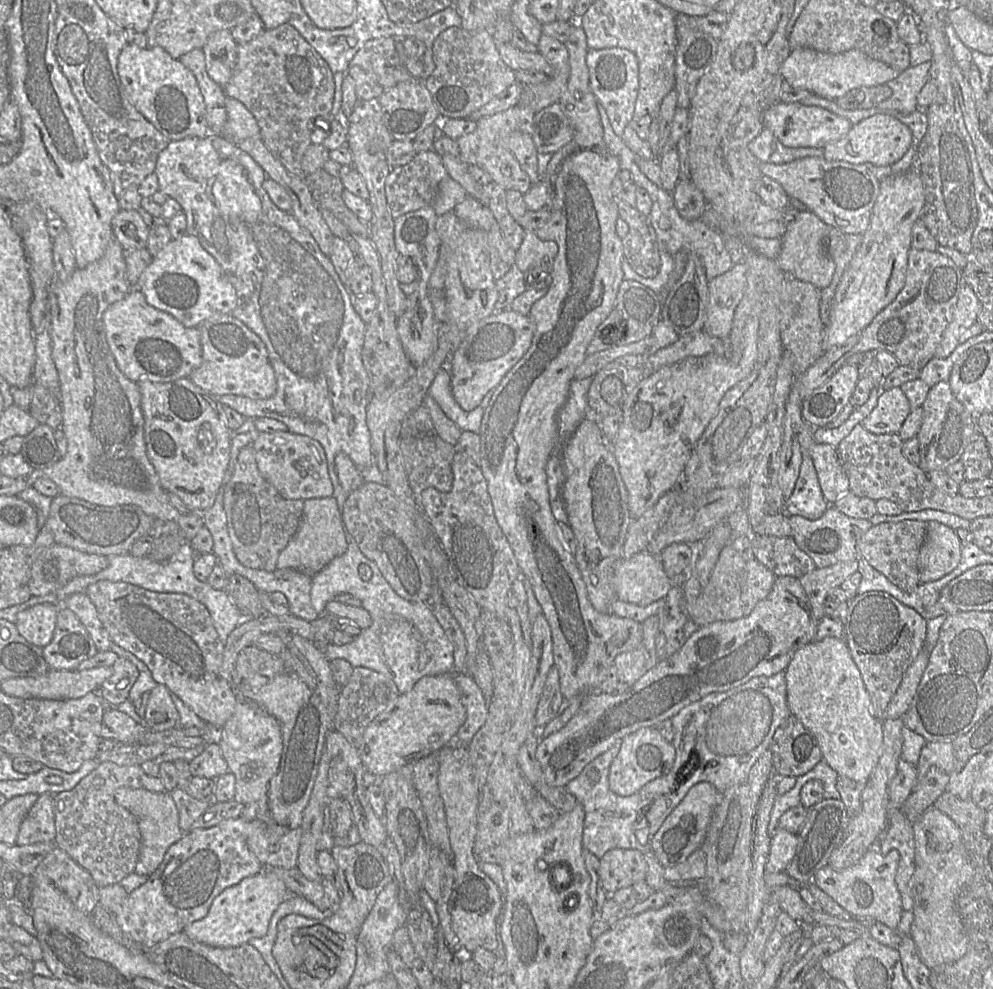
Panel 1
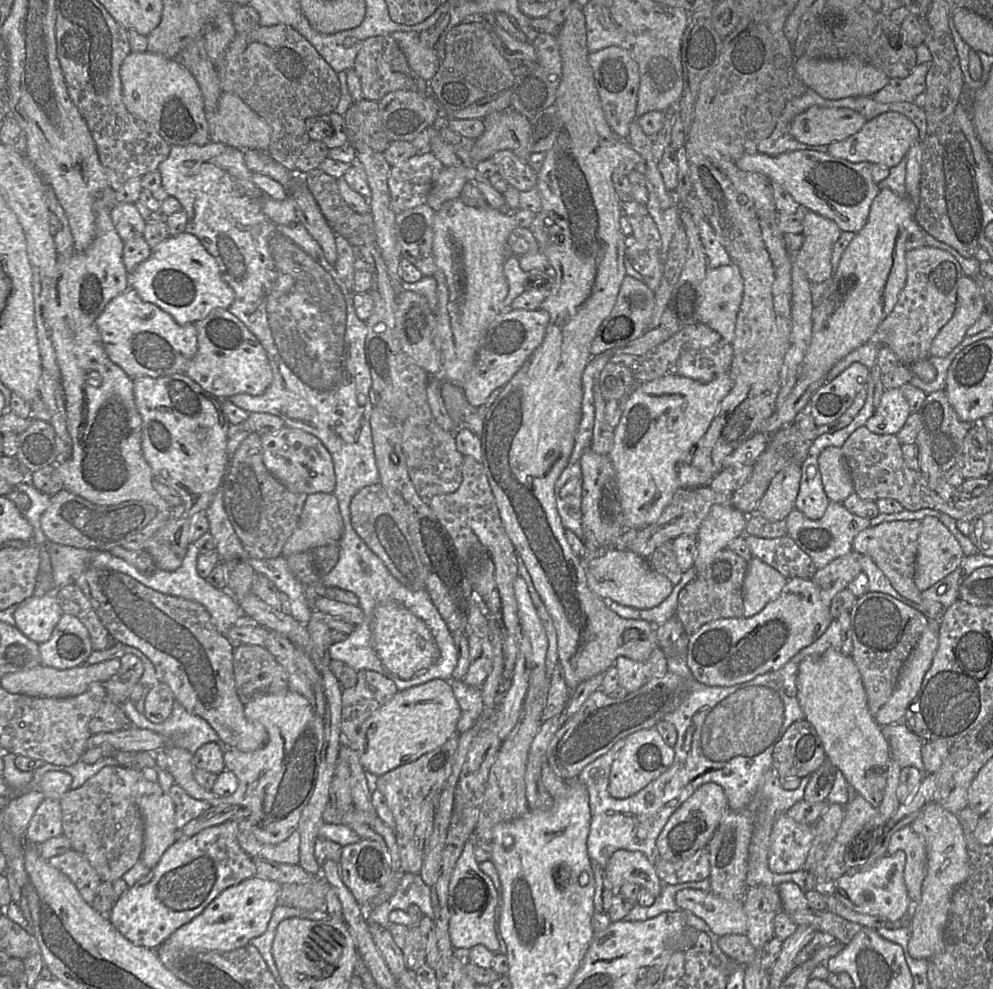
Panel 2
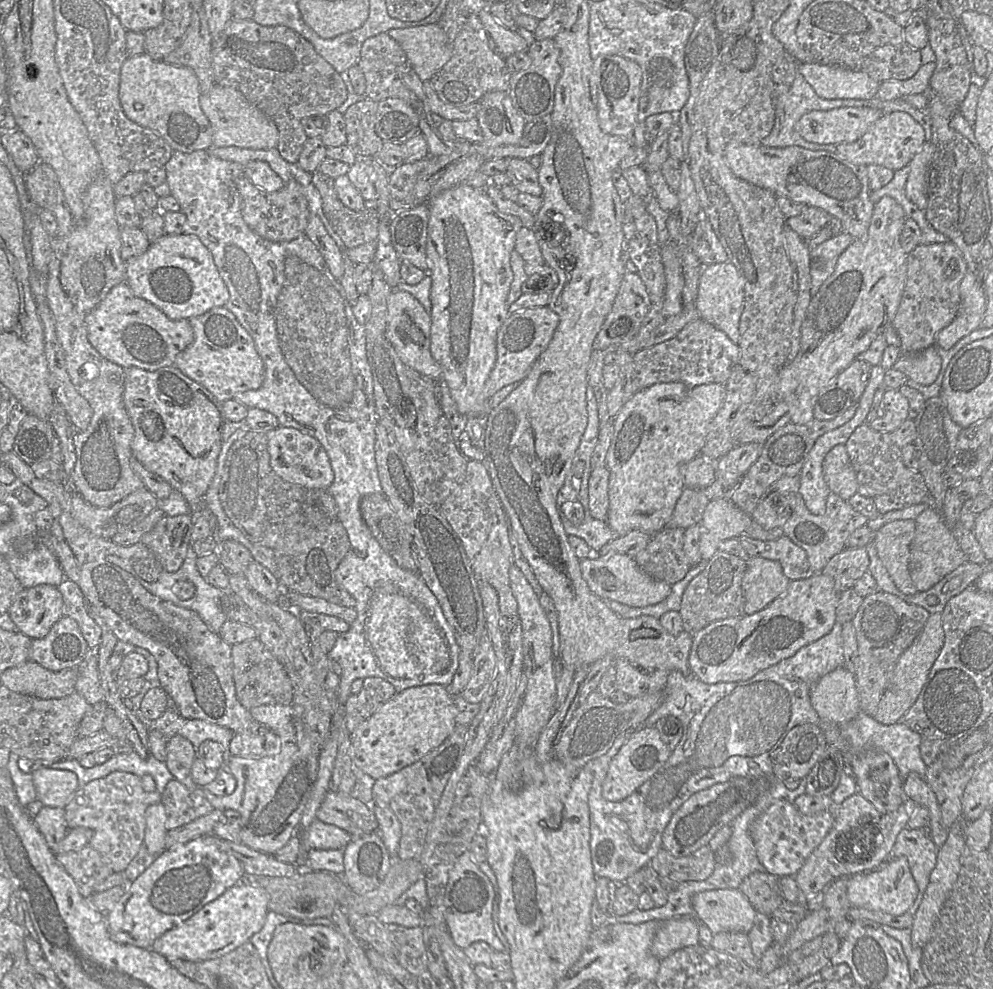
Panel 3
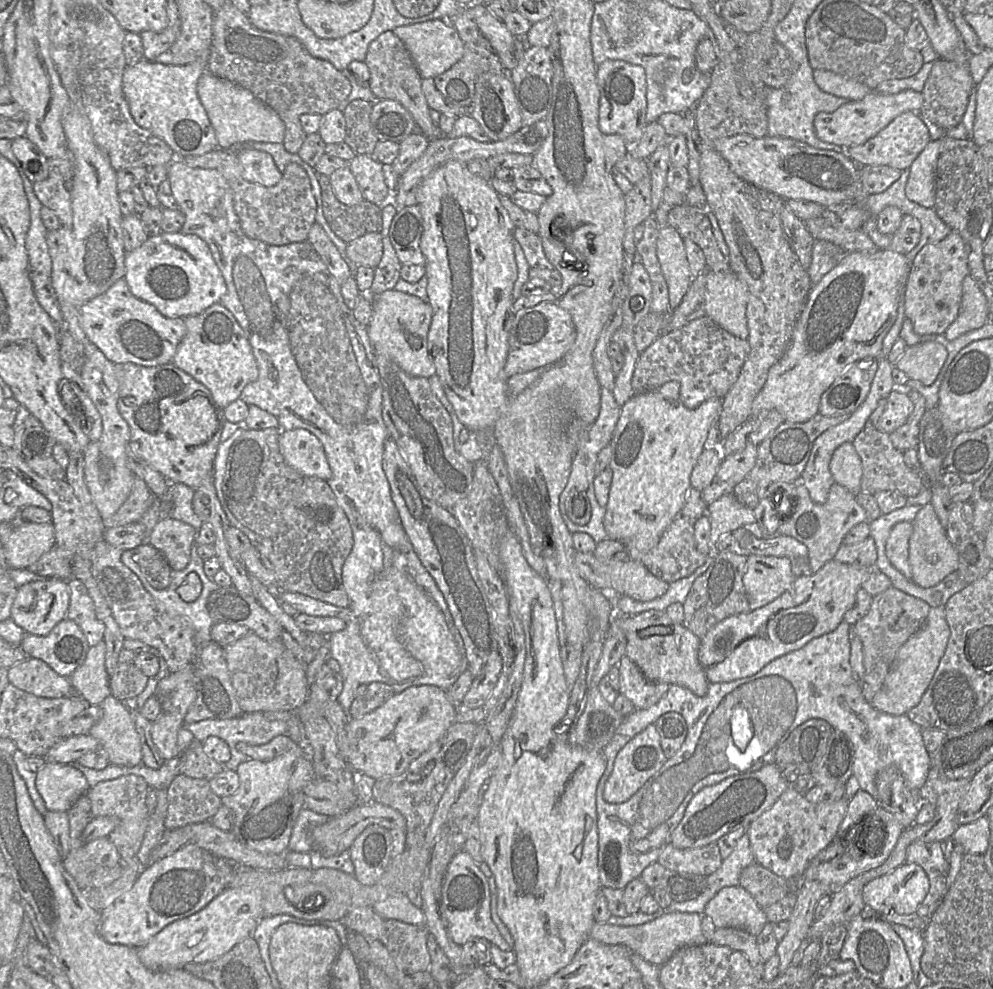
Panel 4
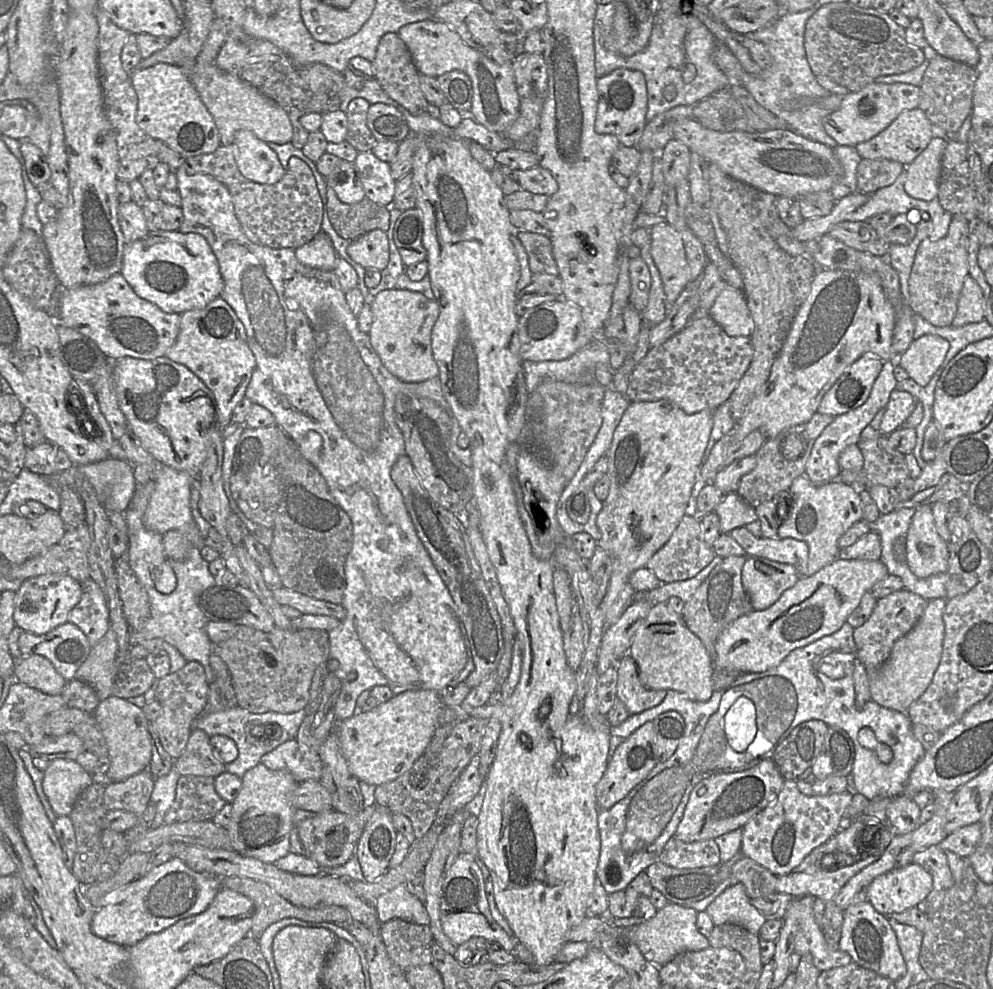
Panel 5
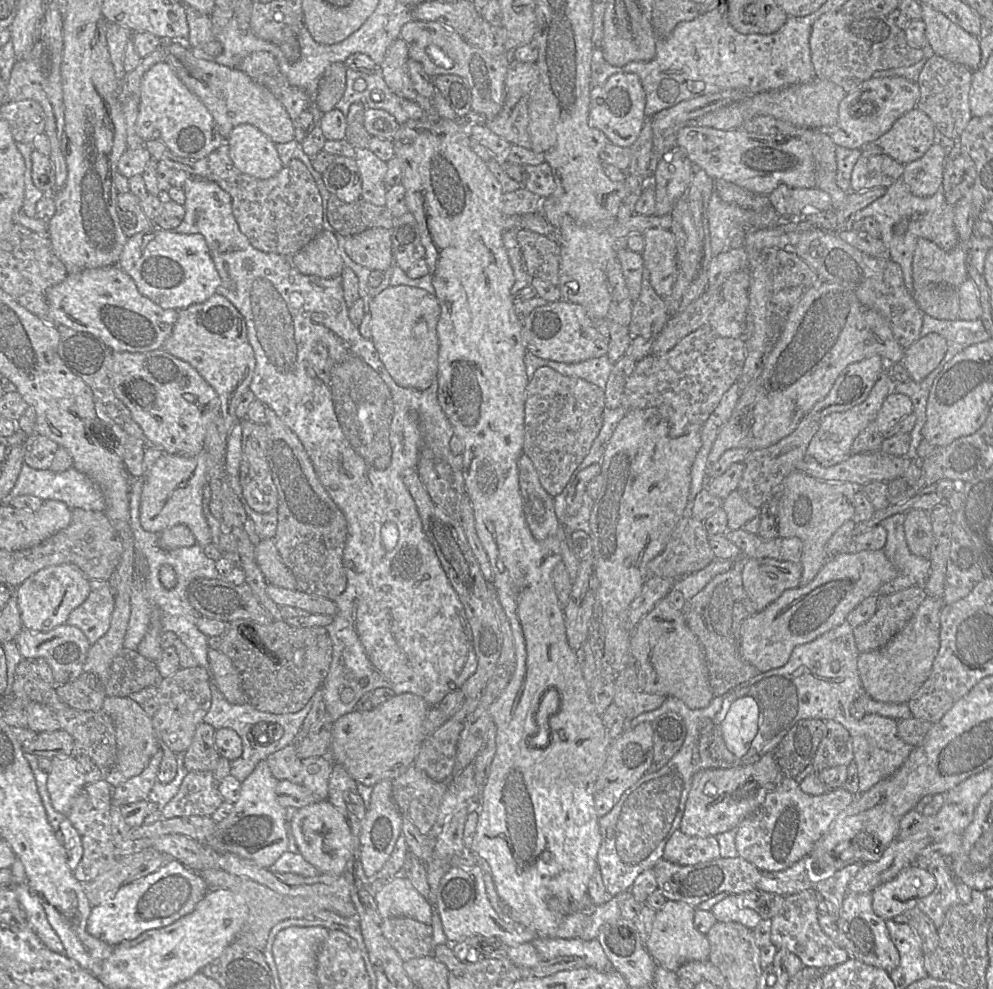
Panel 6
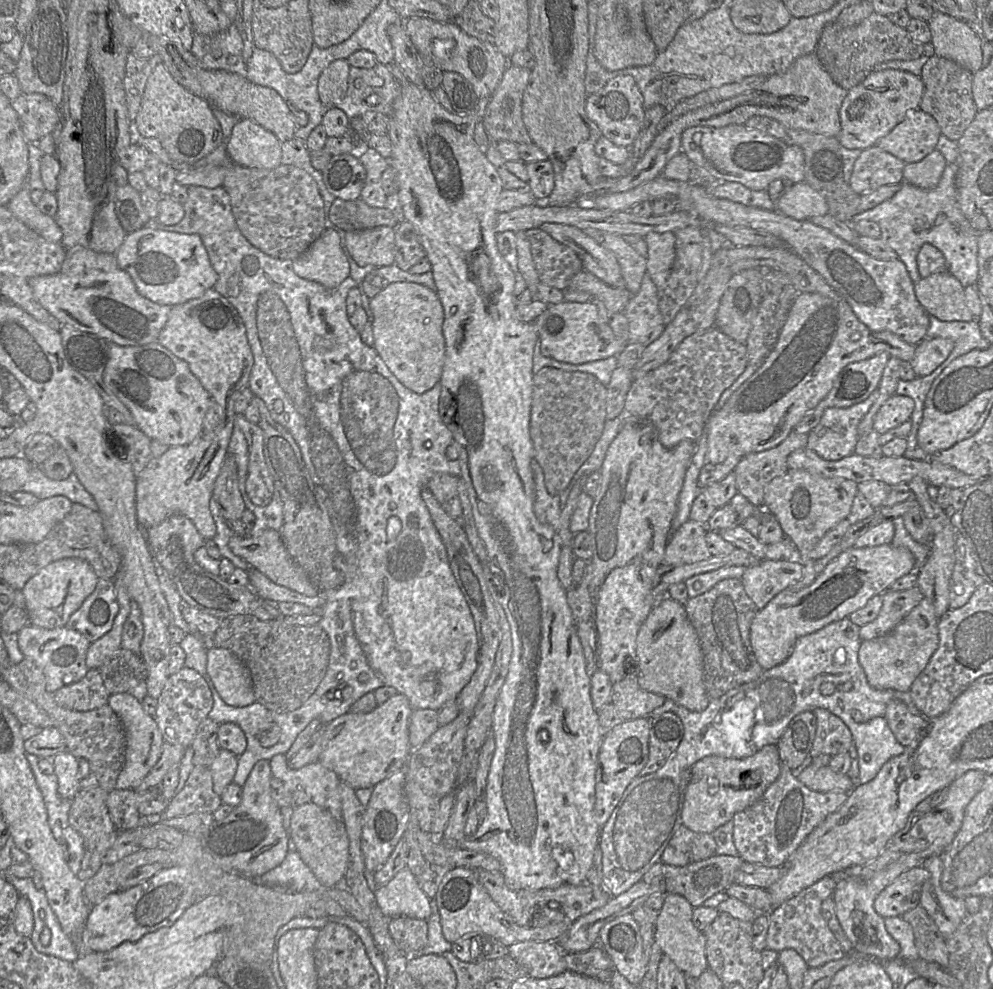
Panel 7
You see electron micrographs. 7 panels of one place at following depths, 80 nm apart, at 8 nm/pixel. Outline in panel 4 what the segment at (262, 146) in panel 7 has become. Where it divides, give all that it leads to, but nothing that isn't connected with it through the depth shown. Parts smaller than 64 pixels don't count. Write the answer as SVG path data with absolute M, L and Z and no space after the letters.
M242 148L238 150L238 160L243 177L250 182L272 187L283 177L273 157L267 152Z

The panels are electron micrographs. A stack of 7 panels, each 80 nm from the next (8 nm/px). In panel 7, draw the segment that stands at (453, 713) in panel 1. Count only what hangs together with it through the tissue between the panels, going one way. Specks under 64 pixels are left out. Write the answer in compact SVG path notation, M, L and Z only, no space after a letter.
M397 693L373 711L346 713L325 726L323 750L318 761L353 789L373 788L395 772L406 769L412 752L408 723L413 711L409 700Z

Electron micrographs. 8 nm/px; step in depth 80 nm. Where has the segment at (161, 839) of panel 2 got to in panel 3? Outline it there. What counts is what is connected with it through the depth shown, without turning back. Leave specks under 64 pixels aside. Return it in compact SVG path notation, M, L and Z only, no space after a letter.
M162 802L150 805L145 811L146 829L144 845L153 856L159 856L165 851L166 810Z

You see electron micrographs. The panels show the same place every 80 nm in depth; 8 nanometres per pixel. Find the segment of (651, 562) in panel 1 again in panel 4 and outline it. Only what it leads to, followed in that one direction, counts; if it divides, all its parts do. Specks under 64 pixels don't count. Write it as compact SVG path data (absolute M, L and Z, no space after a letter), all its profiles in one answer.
M575 551L573 562L579 575L588 585L602 591L603 595L609 599L627 596L637 601L646 602L662 596L669 587L668 583L651 574L640 561L628 559L626 561L603 563L593 553L585 554Z

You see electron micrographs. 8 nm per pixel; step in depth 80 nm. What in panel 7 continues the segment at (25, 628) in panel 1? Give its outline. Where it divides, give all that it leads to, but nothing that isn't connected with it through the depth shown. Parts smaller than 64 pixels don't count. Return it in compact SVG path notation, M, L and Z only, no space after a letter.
M63 558L49 563L31 577L21 589L25 598L28 624L45 629L66 626L70 616L77 611L95 590L99 577L92 566L80 558Z

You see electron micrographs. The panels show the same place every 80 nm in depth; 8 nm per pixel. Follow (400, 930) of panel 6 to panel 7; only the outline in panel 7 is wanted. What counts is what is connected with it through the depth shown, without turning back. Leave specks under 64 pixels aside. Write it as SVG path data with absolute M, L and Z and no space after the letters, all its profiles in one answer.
M398 916L388 920L388 931L395 944L405 955L422 950L428 941L428 921Z

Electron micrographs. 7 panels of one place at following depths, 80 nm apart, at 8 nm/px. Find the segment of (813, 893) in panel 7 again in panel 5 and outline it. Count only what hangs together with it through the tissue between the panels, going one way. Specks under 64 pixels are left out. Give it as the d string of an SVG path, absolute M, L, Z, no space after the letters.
M811 895L795 897L797 905L798 930L794 941L794 951L801 957L810 955L813 964L820 971L846 966L852 962L850 955L840 949L832 950L827 945L823 932L815 920L813 906L815 897Z

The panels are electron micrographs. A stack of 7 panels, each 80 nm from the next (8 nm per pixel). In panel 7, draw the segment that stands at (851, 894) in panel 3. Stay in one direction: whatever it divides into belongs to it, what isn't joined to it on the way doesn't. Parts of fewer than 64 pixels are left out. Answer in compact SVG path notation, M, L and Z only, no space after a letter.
M922 865L912 867L901 873L876 897L875 911L883 918L902 916L919 906L924 883L931 873Z

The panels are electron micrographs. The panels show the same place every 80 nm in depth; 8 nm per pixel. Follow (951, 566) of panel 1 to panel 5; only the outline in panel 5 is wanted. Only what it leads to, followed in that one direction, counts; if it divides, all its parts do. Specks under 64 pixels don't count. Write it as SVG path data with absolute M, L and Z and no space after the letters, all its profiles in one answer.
M918 505L906 535L909 569L918 578L928 578L946 572L948 559L948 543L936 530L931 505Z

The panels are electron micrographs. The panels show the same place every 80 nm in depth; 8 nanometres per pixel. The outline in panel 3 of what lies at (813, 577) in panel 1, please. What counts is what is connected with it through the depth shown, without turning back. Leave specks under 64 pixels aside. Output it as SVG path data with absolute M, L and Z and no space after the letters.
M866 547L845 548L834 555L821 572L834 579L837 592L843 592L852 588L854 583L868 571L869 562Z

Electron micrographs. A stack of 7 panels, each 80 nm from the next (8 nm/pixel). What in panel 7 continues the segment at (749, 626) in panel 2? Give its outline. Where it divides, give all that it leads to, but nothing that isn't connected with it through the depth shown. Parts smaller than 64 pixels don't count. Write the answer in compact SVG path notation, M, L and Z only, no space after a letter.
M891 544L850 547L828 563L811 585L799 591L784 589L757 612L750 626L757 661L764 670L783 663L800 637L848 617L873 596L883 594L895 580L916 569L915 557L907 548Z

